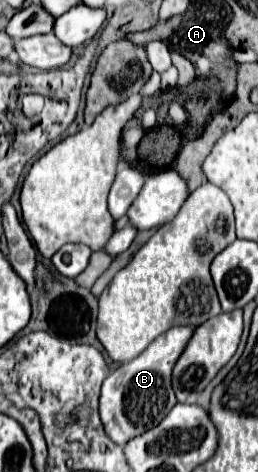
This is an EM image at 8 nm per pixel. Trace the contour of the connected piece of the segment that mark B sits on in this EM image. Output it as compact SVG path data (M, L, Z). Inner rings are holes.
M178 325L168 329L168 333L156 337L156 341L152 341L144 353L128 363L122 363L106 377L100 393L100 417L108 437L114 443L126 445L130 439L156 427L178 403L172 389L172 369L190 343L194 331L196 325Z

